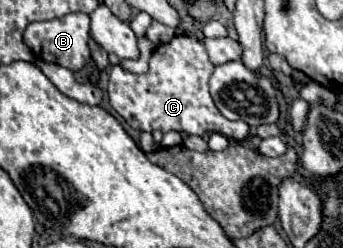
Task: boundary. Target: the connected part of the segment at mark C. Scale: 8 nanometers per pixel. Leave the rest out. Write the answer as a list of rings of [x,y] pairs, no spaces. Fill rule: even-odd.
[[[175,36],[167,44],[159,44],[149,60],[149,70],[145,74],[131,74],[121,64],[111,68],[109,74],[109,102],[125,118],[125,122],[141,132],[187,132],[203,136],[209,132],[219,132],[237,142],[245,140],[251,128],[237,120],[231,122],[221,116],[209,94],[209,76],[213,64],[207,56],[205,46],[193,36]]]

